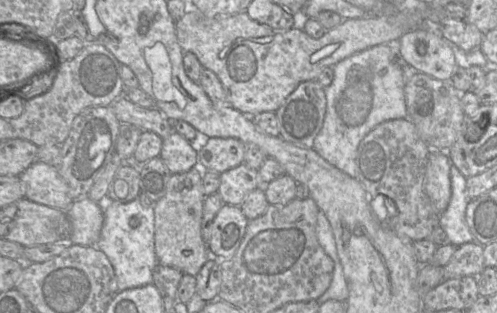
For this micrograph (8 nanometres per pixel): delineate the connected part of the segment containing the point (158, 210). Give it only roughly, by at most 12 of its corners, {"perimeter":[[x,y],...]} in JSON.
{"perimeter":[[203,170],[172,174],[153,206],[158,263],[196,276]]}

